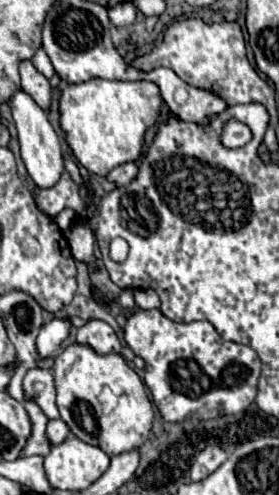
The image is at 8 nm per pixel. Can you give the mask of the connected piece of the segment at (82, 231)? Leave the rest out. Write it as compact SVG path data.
M77 224L77 226L71 226L67 232L67 242L71 246L71 254L75 260L81 260L81 262L93 262L93 232L89 226L85 224Z

